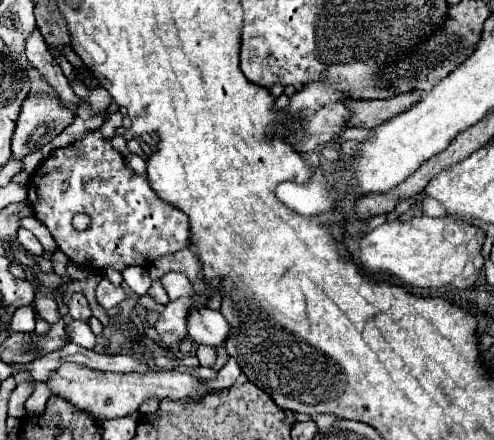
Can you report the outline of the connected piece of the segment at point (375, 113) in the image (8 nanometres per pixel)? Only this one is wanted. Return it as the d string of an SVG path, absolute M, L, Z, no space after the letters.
M412 91L412 93L404 93L404 95L396 95L390 99L372 99L372 101L346 101L346 105L352 111L352 117L348 121L350 127L378 127L384 121L404 113L406 109L410 109L412 105L416 105L420 101L420 93Z

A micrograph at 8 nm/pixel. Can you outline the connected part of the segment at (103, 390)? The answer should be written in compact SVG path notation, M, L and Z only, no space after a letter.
M64 363L48 381L48 387L54 395L64 397L78 409L90 413L96 419L110 419L110 417L122 417L132 415L138 411L142 401L146 399L164 399L170 397L174 401L186 399L186 397L202 397L210 389L202 387L196 377L192 377L188 371L148 371L148 373L104 373L94 371L86 365L78 363Z

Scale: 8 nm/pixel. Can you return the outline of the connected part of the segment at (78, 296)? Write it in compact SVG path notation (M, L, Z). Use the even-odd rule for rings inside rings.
M74 293L72 295L72 299L68 303L68 309L70 309L70 315L74 319L80 319L80 321L86 321L88 323L90 317L92 317L90 305L88 305L88 301L86 301L86 297L82 293Z

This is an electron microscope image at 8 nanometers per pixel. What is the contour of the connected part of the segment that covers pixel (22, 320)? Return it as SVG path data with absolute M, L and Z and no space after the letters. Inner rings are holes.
M20 307L10 323L10 331L20 331L20 333L32 333L34 331L34 309L32 307Z

